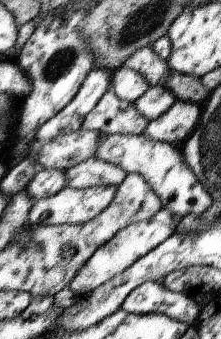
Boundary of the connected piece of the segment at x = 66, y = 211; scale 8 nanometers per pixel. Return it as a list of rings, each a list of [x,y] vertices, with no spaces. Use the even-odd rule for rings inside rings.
[[[93,186],[83,189],[64,187],[53,196],[33,202],[27,212],[29,225],[49,226],[83,224],[95,218],[113,200],[117,186]]]

